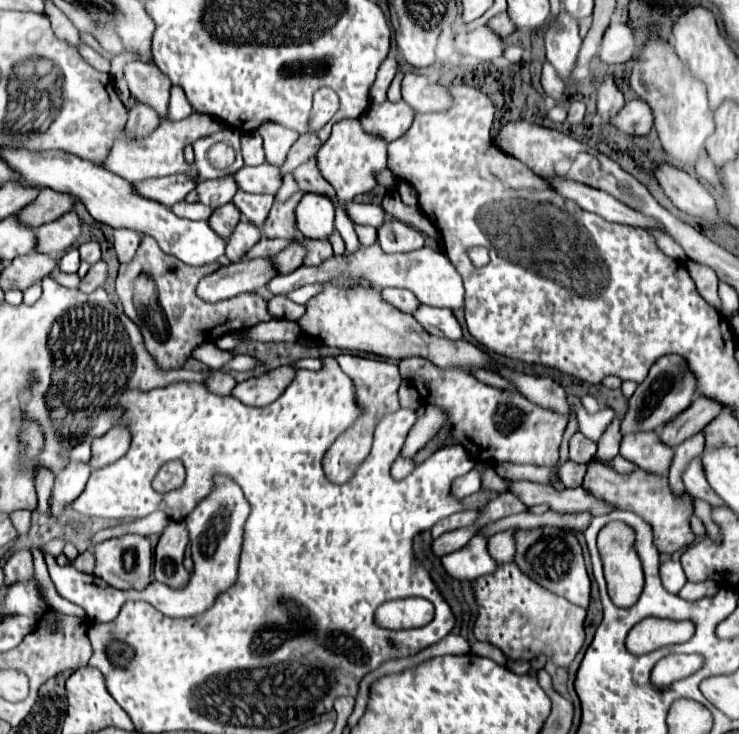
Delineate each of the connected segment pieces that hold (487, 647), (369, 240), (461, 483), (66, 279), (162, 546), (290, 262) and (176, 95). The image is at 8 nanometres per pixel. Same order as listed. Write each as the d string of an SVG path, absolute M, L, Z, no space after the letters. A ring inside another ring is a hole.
M477 641L477 643L471 647L471 653L479 655L479 657L493 659L493 661L499 663L499 665L505 665L505 661L507 661L507 657L505 657L495 645L491 645L491 643L481 643L481 641Z
M357 225L355 231L359 233L359 241L361 241L365 247L369 247L369 245L373 245L373 243L377 241L377 229L371 229L371 227L367 227L367 225Z
M473 467L467 475L463 475L463 479L459 477L459 481L455 481L453 485L455 497L467 497L471 493L477 493L479 489L481 489L481 471L477 467Z
M57 273L57 275L55 275L55 281L57 281L59 285L63 285L63 287L69 287L69 289L79 289L79 283L81 283L81 279L79 279L77 273L75 273L75 275Z
M171 521L155 549L155 579L157 581L175 589L187 585L189 573L183 567L187 543L189 543L189 531L185 523Z
M293 241L287 249L283 249L279 255L275 255L275 261L279 261L281 273L291 273L295 267L303 265L303 259L307 255L307 249L301 241Z
M173 87L173 89L171 89L171 99L169 99L169 113L167 113L167 117L169 117L171 121L177 121L177 119L189 117L191 113L193 113L193 107L191 107L189 99L185 97L183 89Z

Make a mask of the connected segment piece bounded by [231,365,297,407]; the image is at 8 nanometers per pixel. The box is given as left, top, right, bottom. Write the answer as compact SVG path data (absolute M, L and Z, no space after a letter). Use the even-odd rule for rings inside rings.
M293 365L277 367L269 373L263 373L259 377L251 377L251 379L237 383L235 389L231 391L231 395L245 405L263 407L283 395L283 389L287 389L289 383L295 379L295 373L297 373L297 369Z

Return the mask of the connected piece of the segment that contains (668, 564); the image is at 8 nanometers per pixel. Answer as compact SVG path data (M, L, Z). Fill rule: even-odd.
M665 561L661 565L661 581L669 593L677 595L683 589L683 585L687 583L681 563L679 561Z

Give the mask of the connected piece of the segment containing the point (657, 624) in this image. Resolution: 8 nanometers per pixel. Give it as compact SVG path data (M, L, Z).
M648 617L639 622L627 635L627 647L635 655L651 653L665 645L679 645L693 637L695 625L691 620L684 620L674 625L662 625L662 619Z

